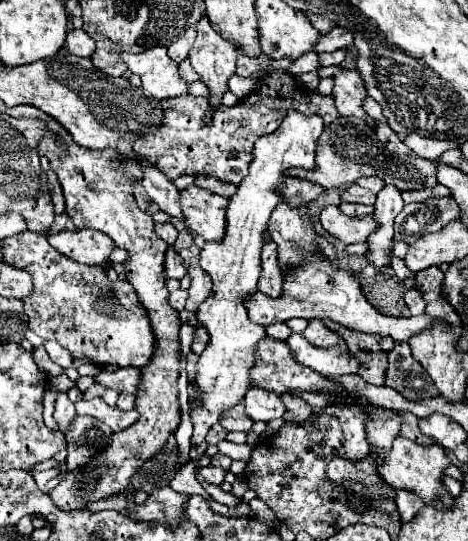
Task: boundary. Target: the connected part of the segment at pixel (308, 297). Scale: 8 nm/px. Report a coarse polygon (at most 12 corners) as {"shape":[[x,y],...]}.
{"shape":[[279,203],[269,231],[283,295],[245,299],[257,325],[293,317],[409,341],[441,321],[385,317],[317,251],[309,209]]}

